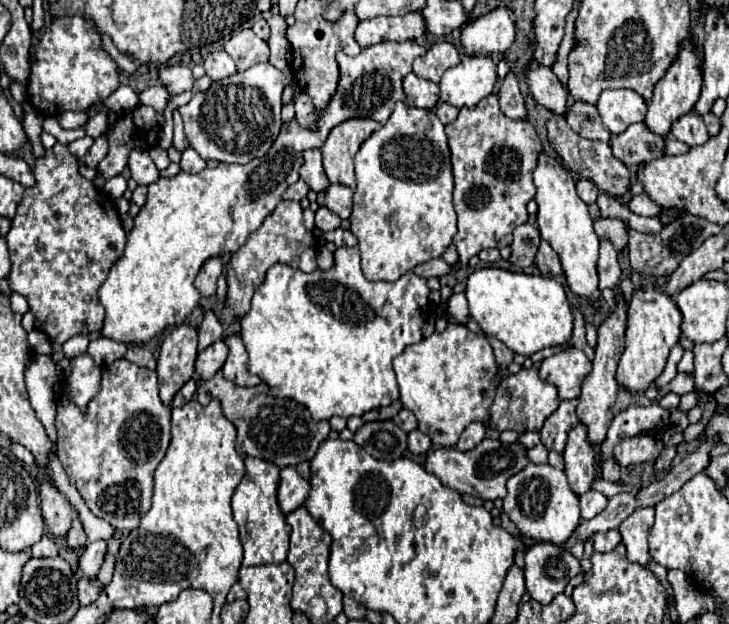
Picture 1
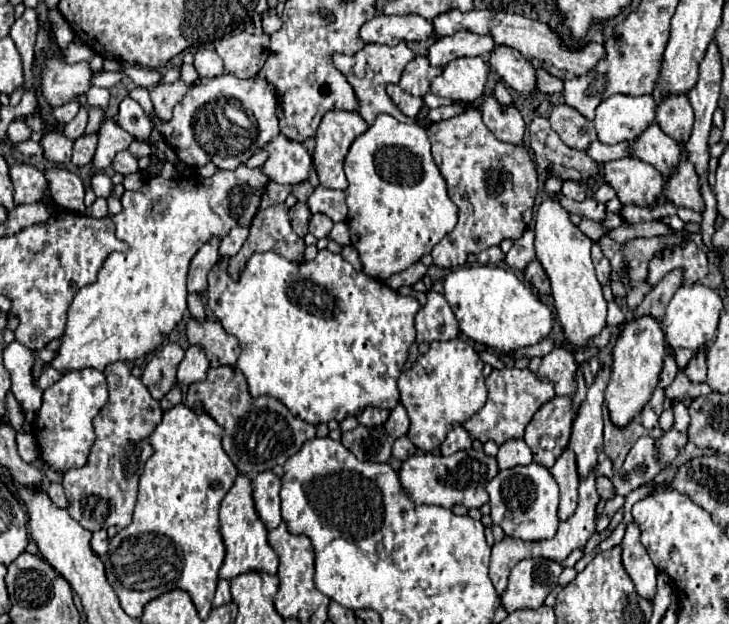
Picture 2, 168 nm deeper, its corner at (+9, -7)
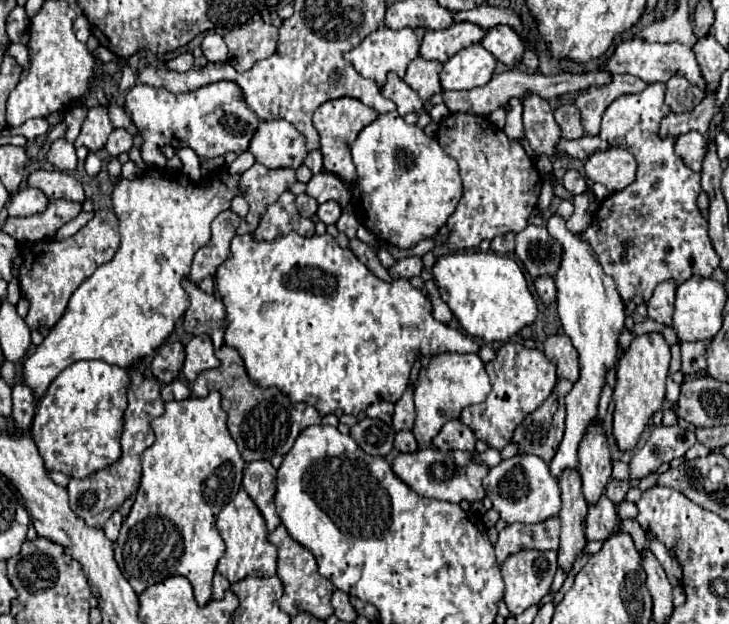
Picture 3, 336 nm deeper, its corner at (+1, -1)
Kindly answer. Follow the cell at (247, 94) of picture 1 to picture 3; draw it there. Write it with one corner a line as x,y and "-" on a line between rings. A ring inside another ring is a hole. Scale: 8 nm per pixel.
230,81
204,85
188,93
170,93
164,87
136,83
128,89
124,107
144,139
140,155
148,169
165,169
167,158
160,154
160,147
164,145
172,145
174,149
190,147
198,157
218,157
228,151
242,153
248,149
254,125
260,121
242,101
238,85

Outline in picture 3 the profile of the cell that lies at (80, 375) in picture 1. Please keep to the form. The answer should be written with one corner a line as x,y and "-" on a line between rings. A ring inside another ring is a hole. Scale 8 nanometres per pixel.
76,361
50,383
32,421
34,441
46,469
74,479
86,479
122,457
120,437
128,405
128,385
128,371
106,361

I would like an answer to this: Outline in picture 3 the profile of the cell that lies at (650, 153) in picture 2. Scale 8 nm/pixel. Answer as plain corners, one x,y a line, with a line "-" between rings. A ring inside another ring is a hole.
698,131
680,135
676,141
676,149
678,149
678,155
692,171
702,171
702,161
708,151
708,143
704,135
700,135

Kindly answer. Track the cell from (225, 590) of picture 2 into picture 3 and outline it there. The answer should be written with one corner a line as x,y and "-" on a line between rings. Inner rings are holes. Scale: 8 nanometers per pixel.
214,573
214,579
212,579
212,599
222,597
222,593
228,591
228,589
230,589
230,583
220,573

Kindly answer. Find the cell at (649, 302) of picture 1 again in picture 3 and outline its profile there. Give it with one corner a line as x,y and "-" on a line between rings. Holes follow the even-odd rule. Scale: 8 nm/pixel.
660,333
640,335
632,341
628,351
618,361
616,387
614,387
614,439
618,449
632,451
644,433
652,415
662,407
666,391
666,375
670,363
670,347

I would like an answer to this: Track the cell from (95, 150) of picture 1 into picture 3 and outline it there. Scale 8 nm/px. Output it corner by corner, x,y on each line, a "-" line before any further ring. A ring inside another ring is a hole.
108,103
90,107
88,109
88,115
86,115
86,119
82,123
82,131
80,131
78,139
74,141
74,145
76,147
84,145
90,151
98,151
98,149
104,147
106,137
110,135
112,129
114,127
112,127
110,117
108,117

